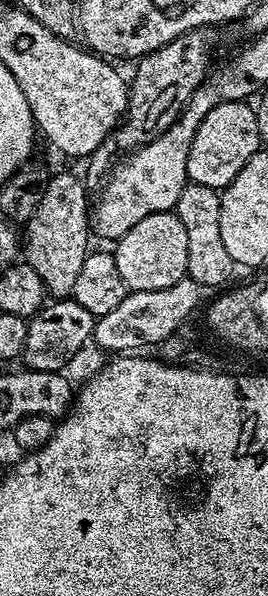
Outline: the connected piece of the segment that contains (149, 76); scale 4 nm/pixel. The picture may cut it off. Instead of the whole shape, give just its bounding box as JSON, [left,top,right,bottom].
[88,27,217,172]

